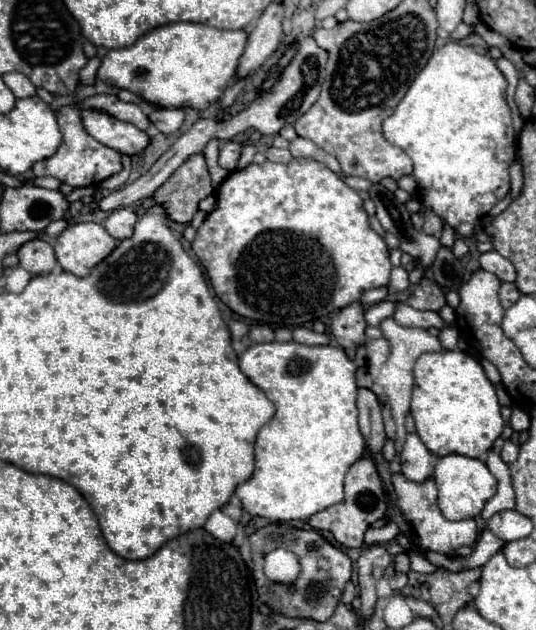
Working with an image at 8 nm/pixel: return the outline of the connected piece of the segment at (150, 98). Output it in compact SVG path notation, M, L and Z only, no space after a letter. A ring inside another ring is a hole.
M174 22L164 24L148 34L140 36L130 48L120 50L108 50L108 54L102 58L102 66L98 68L98 78L102 82L108 80L108 84L118 86L120 90L128 90L132 94L142 96L142 100L158 106L176 106L176 108L194 108L204 110L212 102L216 102L222 92L228 88L230 80L236 76L236 64L242 56L244 44L248 34L244 30L218 30L206 24L194 24L194 22Z

